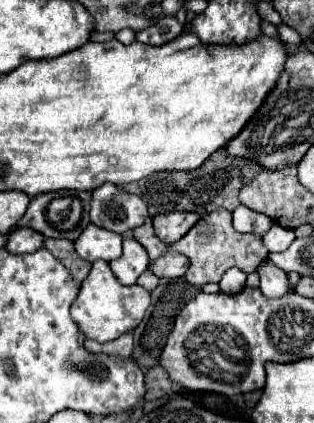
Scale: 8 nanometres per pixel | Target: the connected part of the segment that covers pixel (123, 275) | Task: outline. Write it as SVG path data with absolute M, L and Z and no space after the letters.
M133 238L123 240L123 254L121 254L121 258L111 262L111 270L117 276L117 280L121 284L127 284L127 286L135 284L137 278L147 270L147 266L149 266L147 252Z

